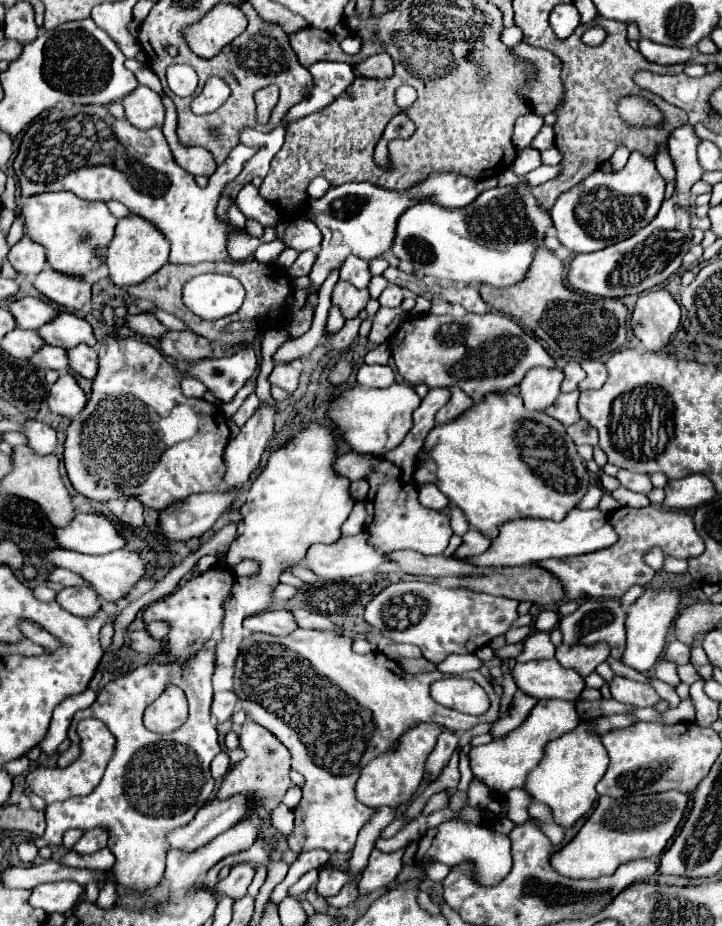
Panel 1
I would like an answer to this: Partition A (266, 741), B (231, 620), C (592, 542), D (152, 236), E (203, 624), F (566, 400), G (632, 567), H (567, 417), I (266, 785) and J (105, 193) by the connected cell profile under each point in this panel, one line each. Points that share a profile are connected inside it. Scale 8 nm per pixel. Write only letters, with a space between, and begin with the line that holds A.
A I
B
C
D
E
F H
G
J

